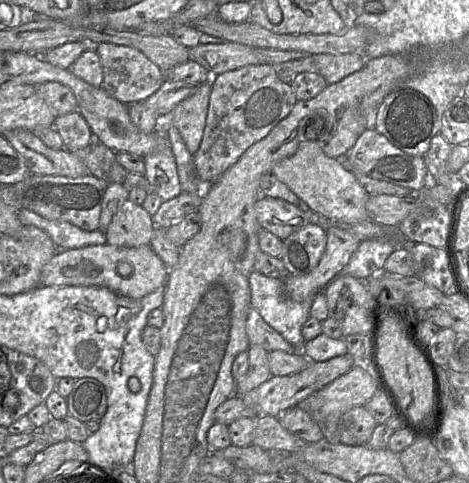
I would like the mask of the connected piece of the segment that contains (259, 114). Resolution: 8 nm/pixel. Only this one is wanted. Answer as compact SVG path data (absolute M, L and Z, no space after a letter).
M268 64L247 65L213 76L203 137L197 152L193 155L196 172L203 185L215 182L250 146L266 137L288 116L297 101L291 85L281 82L276 70Z

